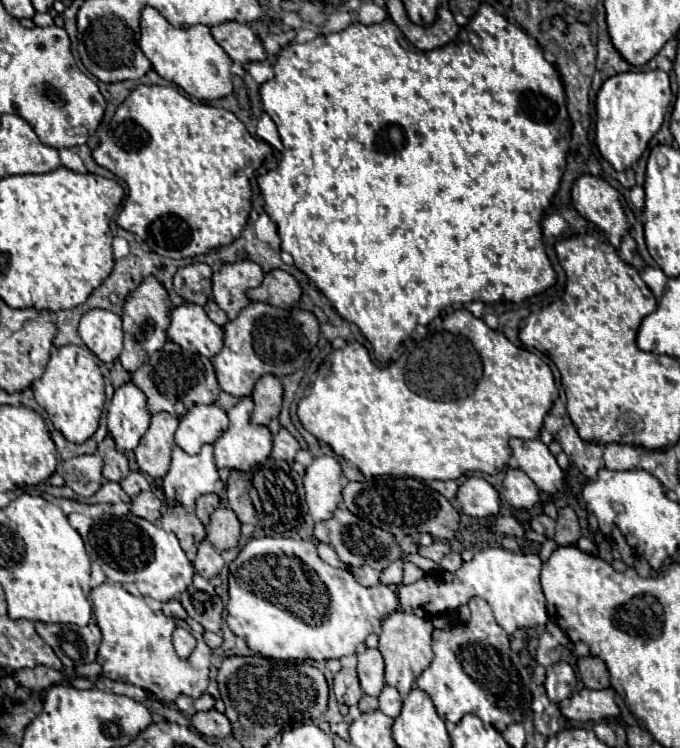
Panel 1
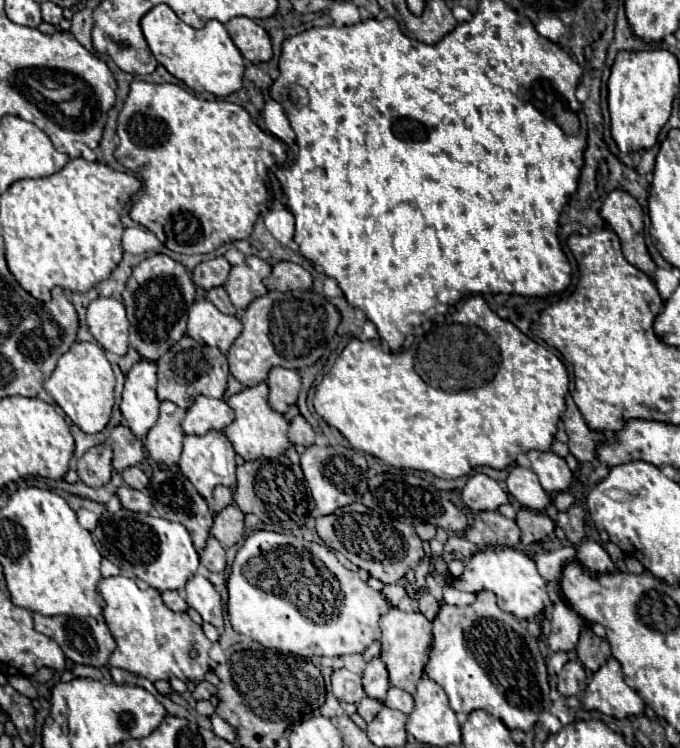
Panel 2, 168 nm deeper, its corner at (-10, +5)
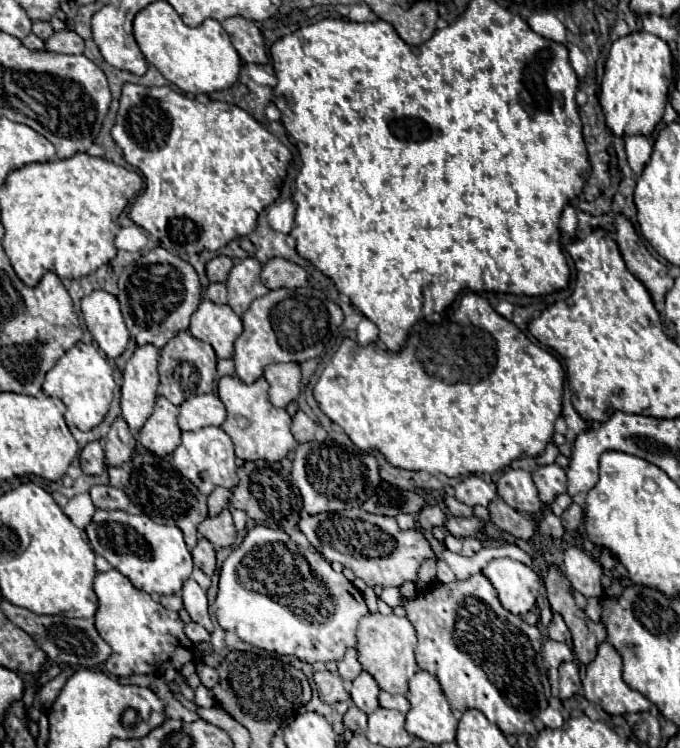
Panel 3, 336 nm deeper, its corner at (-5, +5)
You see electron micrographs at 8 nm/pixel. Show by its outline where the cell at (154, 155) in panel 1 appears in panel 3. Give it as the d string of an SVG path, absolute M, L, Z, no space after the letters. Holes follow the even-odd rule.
M124 84L122 86L122 96L120 96L120 108L118 108L118 114L116 114L116 124L112 128L112 138L122 148L126 162L136 166L142 172L144 180L146 180L146 190L136 198L136 202L132 204L128 216L138 226L142 226L146 232L156 236L160 240L162 248L166 248L166 250L170 250L172 254L178 254L178 256L198 254L202 250L218 250L218 248L226 246L230 240L250 234L256 228L258 214L279 198L280 186L282 186L287 174L288 164L292 160L290 150L272 132L268 132L258 120L254 120L254 116L250 116L246 110L242 110L234 104L228 104L228 102L218 102L218 100L210 100L210 102L202 104L198 100L188 98L186 94L180 94L180 92L172 90L170 86L148 88L148 86L140 86L140 84Z

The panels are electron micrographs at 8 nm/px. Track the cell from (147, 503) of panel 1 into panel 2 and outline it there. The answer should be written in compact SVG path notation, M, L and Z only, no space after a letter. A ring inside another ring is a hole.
M121 486L117 490L117 496L121 498L123 508L127 508L131 512L143 512L143 514L147 514L153 508L149 494L141 492L141 490L135 490L131 486Z

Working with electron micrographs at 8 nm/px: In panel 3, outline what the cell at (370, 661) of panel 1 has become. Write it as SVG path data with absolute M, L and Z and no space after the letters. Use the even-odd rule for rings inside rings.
M360 672L360 676L352 682L352 690L350 690L352 702L366 714L372 714L374 710L380 708L378 706L378 694L380 694L378 684L366 672Z

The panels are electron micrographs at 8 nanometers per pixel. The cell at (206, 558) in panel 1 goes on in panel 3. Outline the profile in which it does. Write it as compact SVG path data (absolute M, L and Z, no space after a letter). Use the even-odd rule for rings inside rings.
M206 538L198 540L198 544L192 550L192 558L194 558L194 566L200 568L204 574L208 574L208 576L214 574L214 570L216 570L216 552L214 552L214 546Z

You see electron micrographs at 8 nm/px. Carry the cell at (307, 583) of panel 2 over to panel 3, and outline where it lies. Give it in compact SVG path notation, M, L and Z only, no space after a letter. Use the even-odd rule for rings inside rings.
M254 526L242 544L224 560L214 608L218 624L228 632L234 630L240 640L266 652L296 656L308 664L318 660L340 660L346 648L356 646L358 620L368 614L362 592L356 590L352 582L344 578L344 574L334 572L330 562L326 562L318 550L302 550L286 532L268 526Z

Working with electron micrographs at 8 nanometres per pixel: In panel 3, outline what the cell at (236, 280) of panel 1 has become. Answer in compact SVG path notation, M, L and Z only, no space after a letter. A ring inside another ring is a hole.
M246 258L238 262L228 274L228 280L226 280L228 306L238 316L242 316L250 308L250 302L254 298L260 298L270 292L260 280L260 270L262 270L262 264L258 260Z

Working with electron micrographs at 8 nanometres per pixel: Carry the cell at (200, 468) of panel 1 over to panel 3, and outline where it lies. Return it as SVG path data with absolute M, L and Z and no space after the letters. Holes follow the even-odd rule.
M208 426L196 432L182 432L182 444L172 454L172 464L204 494L208 496L216 486L234 488L238 484L236 464L234 464L234 444L230 436L216 426Z

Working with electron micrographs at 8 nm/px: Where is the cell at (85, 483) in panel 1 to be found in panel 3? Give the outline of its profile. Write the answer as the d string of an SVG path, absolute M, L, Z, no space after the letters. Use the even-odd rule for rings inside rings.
M90 442L80 452L80 468L84 474L102 474L104 472L104 448L100 442Z

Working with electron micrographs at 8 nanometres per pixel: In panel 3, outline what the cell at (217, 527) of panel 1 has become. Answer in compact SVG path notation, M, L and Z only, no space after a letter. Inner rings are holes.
M222 510L218 516L214 518L206 518L200 526L198 532L212 542L216 548L224 548L224 546L232 546L236 542L236 528L232 522L232 516L228 510Z

